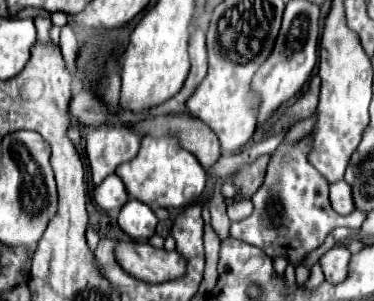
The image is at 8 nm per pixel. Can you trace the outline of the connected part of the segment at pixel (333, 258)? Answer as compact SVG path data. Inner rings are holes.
M333 247L331 251L327 251L319 261L323 265L325 281L341 283L349 273L349 261L351 261L351 253L345 247Z

